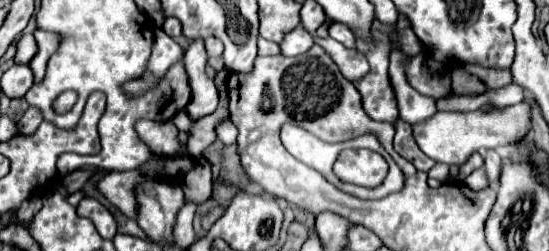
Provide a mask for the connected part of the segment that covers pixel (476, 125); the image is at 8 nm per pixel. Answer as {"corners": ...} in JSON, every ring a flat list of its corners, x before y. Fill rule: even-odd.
{"corners":[[519,102,511,108,503,108,501,112,437,112,437,116,431,116,419,124,411,124,413,138,419,144,421,152,433,158,435,162,445,164,463,164,473,152,477,150,489,150,489,148,501,148,511,142,523,140,529,132,529,106,525,102]]}

